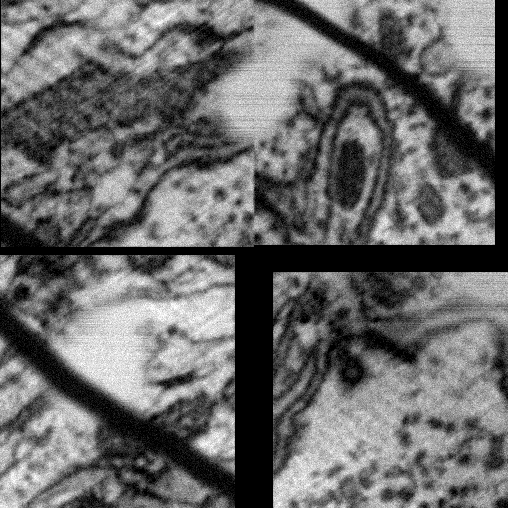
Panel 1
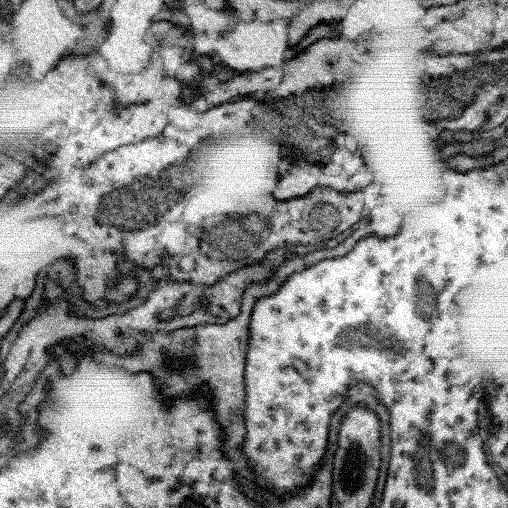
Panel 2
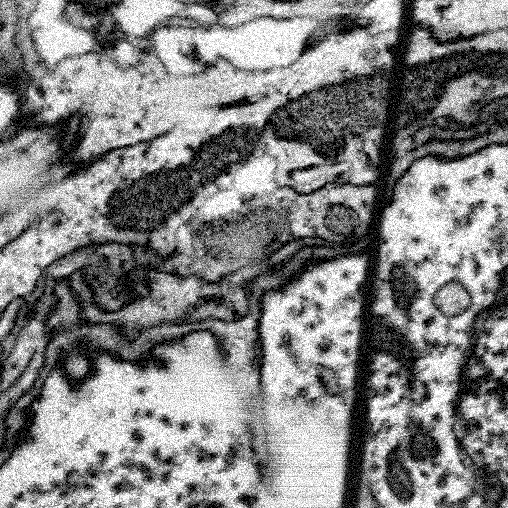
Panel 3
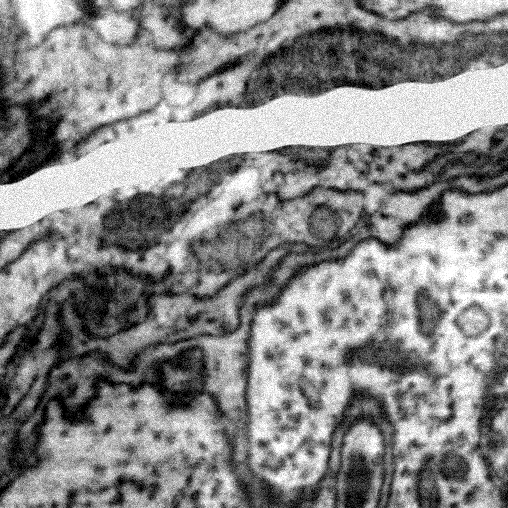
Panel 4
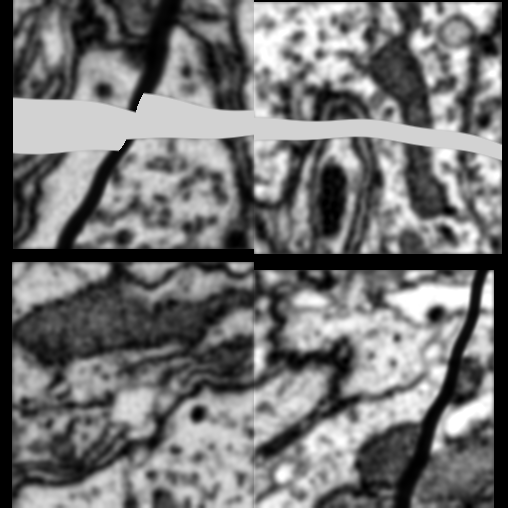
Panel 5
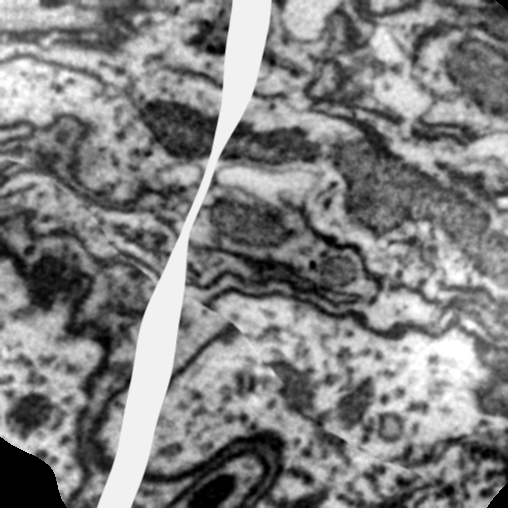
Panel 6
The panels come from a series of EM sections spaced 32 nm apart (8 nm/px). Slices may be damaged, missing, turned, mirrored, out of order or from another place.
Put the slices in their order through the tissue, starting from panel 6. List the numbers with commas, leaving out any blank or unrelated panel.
6, 2, 4, 3, 1, 5

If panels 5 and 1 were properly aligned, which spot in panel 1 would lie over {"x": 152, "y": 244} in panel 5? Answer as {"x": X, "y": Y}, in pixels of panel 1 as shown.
{"x": 430, "y": 504}

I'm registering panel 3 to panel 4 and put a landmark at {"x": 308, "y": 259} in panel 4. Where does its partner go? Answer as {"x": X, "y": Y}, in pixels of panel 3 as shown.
{"x": 325, "y": 258}

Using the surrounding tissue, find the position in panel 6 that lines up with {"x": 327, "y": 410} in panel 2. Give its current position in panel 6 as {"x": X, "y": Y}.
{"x": 234, "y": 431}

